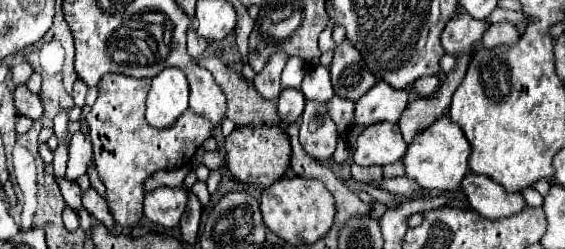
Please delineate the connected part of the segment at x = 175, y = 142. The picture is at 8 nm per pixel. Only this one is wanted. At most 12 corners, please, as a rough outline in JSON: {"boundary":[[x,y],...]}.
{"boundary":[[106,74],[86,118],[120,226],[144,182],[190,164],[212,136],[190,108],[146,126],[146,78]]}

